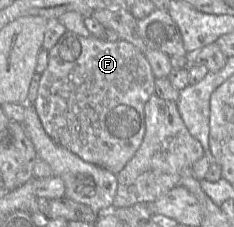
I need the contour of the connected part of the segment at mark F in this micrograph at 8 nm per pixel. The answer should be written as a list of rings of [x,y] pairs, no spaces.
[[[67,30],[48,51],[47,67],[41,74],[33,103],[46,133],[88,163],[119,173],[134,156],[145,134],[145,103],[154,94],[155,77],[146,56],[133,44],[118,39],[103,41]]]

